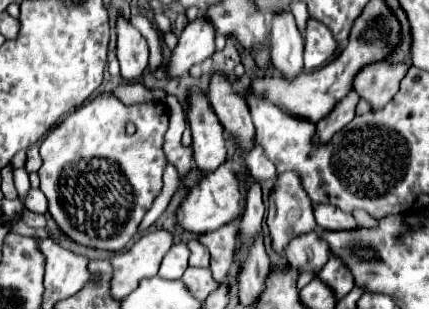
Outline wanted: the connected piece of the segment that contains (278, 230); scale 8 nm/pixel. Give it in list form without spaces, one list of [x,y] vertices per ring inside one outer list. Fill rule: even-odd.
[[[281,173],[269,193],[267,225],[271,231],[273,249],[281,253],[287,243],[301,233],[317,227],[311,201],[301,187],[297,173]]]

